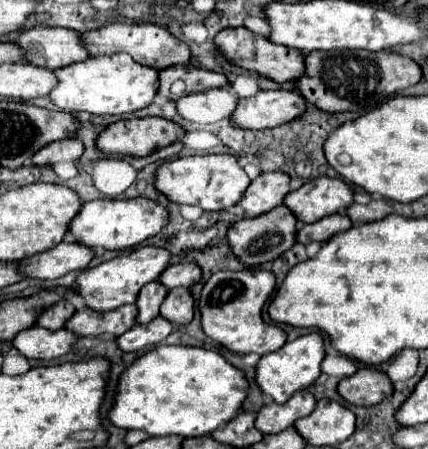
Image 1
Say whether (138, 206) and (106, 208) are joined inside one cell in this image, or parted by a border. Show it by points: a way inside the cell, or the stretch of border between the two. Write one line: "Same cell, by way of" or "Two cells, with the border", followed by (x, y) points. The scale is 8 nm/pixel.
Same cell, by way of (122, 211)

